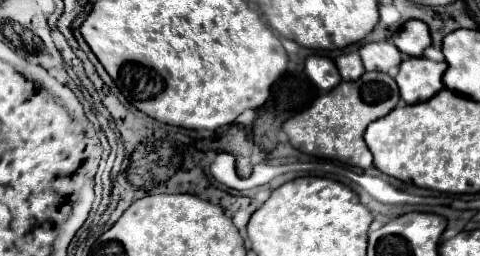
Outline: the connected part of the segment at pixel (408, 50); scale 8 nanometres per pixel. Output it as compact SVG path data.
M416 19L406 21L402 25L402 29L394 35L394 43L396 43L396 47L400 47L400 51L404 55L422 57L424 49L430 47L430 43L432 43L430 29L422 21L416 21Z

